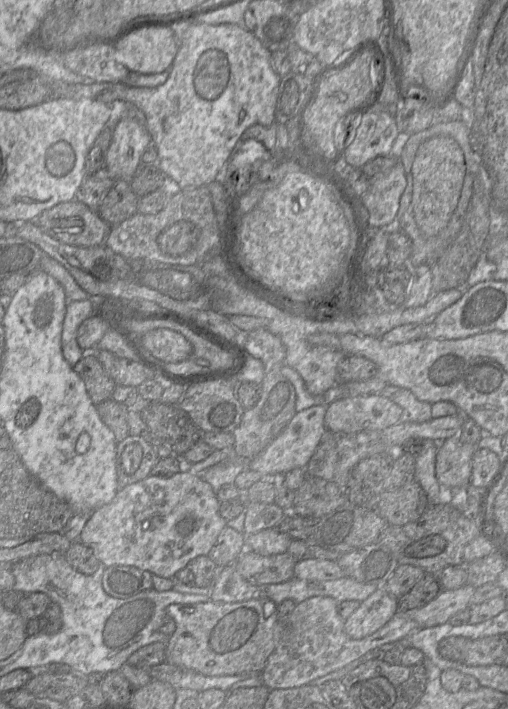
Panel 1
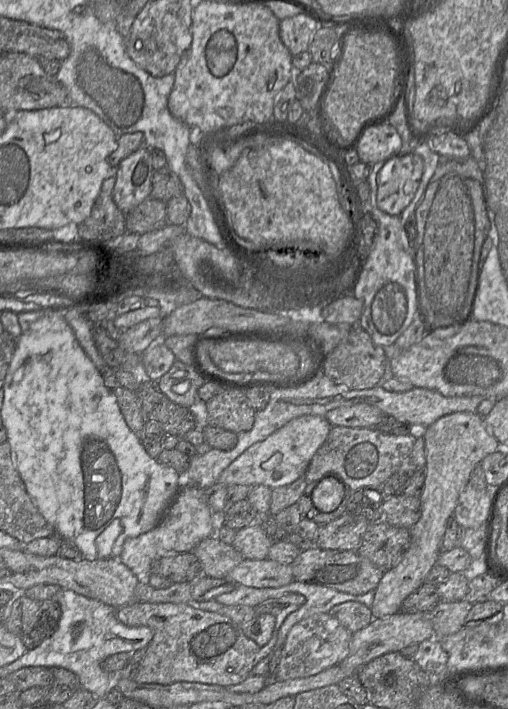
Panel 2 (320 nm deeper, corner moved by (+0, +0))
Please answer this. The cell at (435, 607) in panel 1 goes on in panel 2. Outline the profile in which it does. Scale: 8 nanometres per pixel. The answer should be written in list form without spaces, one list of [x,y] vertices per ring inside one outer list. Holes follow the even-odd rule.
[[[399,611],[385,618],[373,619],[366,627],[352,634],[348,656],[338,665],[346,677],[356,672],[373,659],[391,652],[400,652],[403,648],[419,644],[434,638],[432,624],[426,619],[426,613],[405,613]]]

